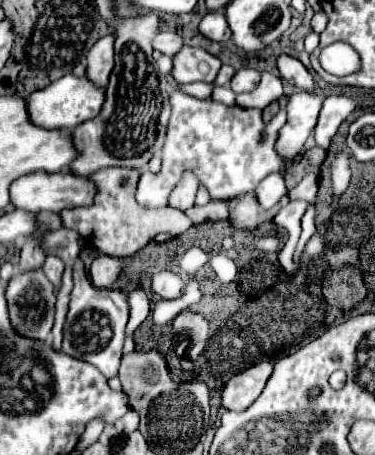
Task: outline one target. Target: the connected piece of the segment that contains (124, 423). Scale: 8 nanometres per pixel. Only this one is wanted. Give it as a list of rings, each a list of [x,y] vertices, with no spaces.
[[[130,410],[128,414],[124,414],[118,422],[116,422],[116,430],[120,436],[128,436],[130,432],[138,430],[138,414],[134,410]]]

